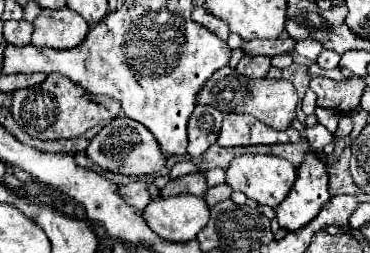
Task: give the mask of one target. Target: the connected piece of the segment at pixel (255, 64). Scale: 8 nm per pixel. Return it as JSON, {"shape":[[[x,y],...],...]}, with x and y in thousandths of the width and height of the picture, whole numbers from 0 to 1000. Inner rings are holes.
{"shape":[[[657,225],[641,257],[641,281],[662,304],[716,304],[732,265],[727,225]]]}

